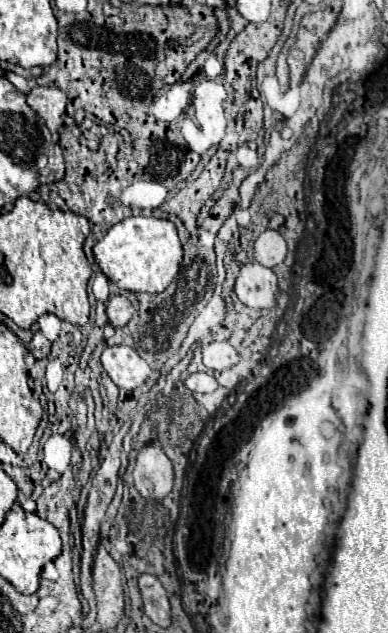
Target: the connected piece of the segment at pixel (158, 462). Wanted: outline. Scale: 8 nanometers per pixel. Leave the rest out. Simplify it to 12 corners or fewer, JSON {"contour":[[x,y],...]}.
{"contour":[[141,449],[133,471],[143,497],[173,489],[173,467],[163,449]]}

